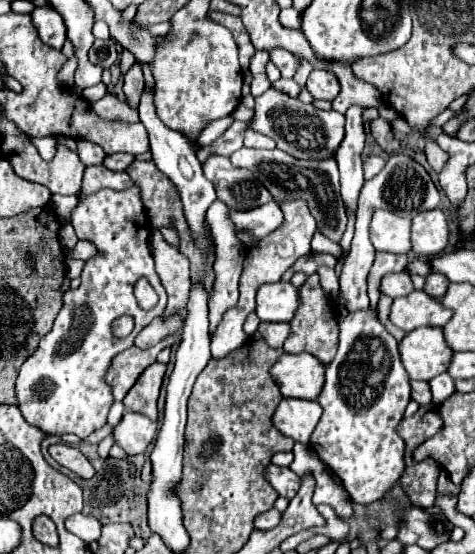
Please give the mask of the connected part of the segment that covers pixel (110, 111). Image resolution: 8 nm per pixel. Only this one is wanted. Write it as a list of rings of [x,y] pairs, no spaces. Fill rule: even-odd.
[[[106,94],[102,100],[92,104],[92,112],[102,118],[102,120],[110,120],[110,122],[124,122],[124,124],[134,124],[140,122],[138,112],[132,110],[126,102],[120,102],[118,98],[114,98],[112,94]]]

